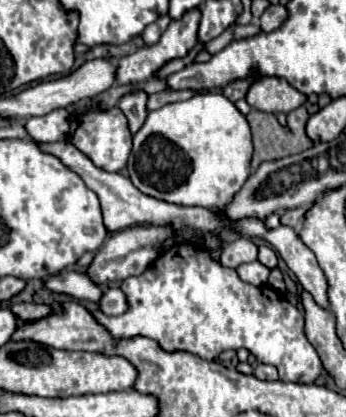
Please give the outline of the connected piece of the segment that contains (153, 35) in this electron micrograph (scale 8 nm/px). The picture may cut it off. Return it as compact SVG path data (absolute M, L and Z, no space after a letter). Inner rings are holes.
M161 16L159 20L155 20L155 24L149 24L149 26L145 28L145 32L143 32L143 42L145 42L147 46L155 44L155 42L159 40L161 32L169 26L169 22L171 22L171 18L169 18L169 16Z

